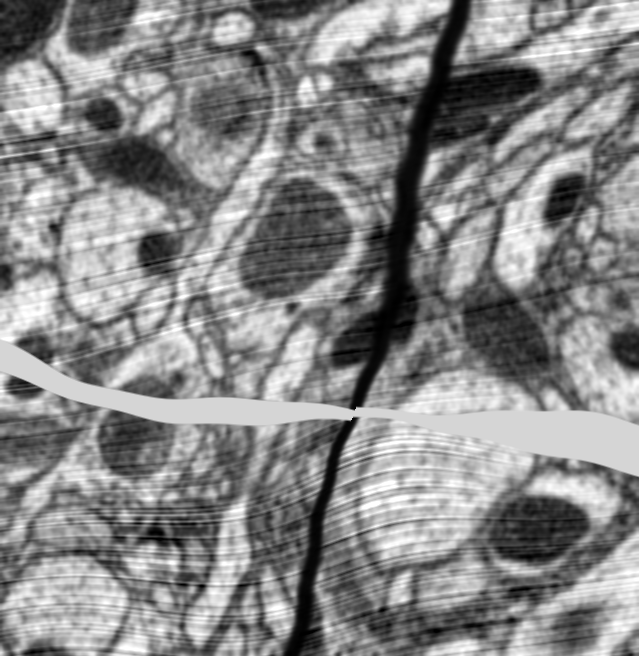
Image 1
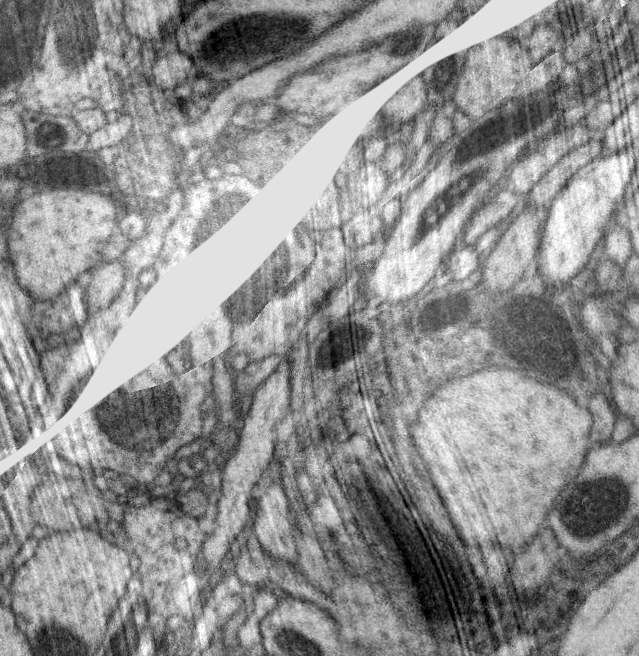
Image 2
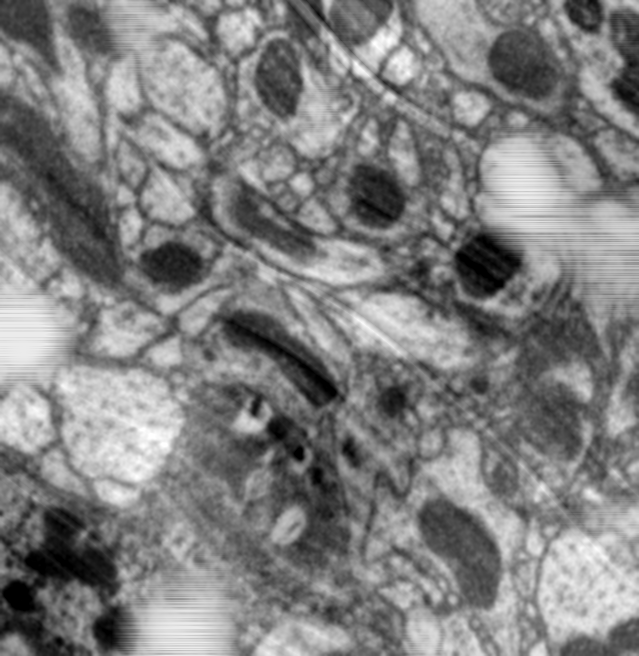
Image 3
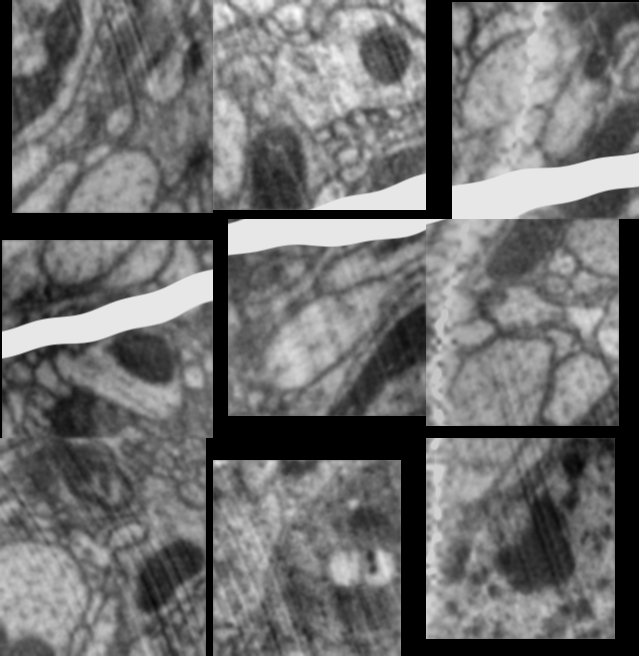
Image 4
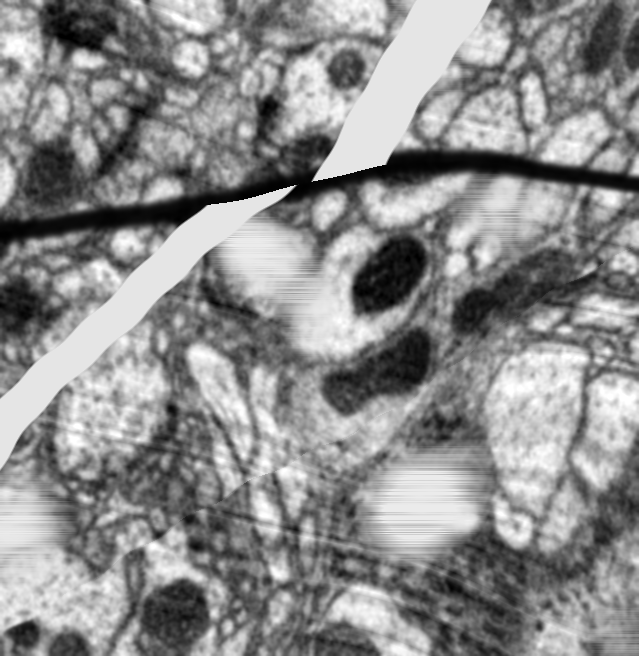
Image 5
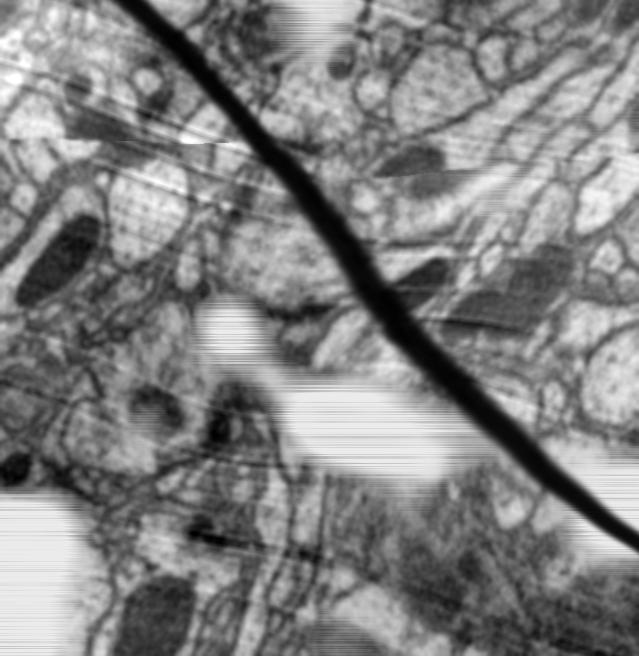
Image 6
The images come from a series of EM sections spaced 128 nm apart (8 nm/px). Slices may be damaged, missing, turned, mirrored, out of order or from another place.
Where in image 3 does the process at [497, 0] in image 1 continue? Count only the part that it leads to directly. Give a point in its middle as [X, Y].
[188, 87]

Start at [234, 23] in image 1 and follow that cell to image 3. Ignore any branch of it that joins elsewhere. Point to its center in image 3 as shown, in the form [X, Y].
[398, 69]

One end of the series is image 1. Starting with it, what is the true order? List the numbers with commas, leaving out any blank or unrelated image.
1, 2, 6, 5, 4, 3

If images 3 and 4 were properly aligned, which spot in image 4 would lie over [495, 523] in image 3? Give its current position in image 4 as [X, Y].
[132, 542]

